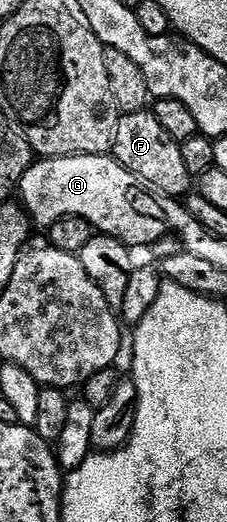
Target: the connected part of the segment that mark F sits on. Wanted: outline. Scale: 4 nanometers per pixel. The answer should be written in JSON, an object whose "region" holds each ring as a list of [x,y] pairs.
{"region":[[[151,110],[126,112],[121,115],[116,127],[116,140],[112,144],[111,155],[149,188],[167,196],[184,198],[193,191],[194,177],[190,170],[186,170],[186,162],[182,162],[180,145],[181,141],[166,134],[166,130],[158,123],[158,118],[154,118]]]}

